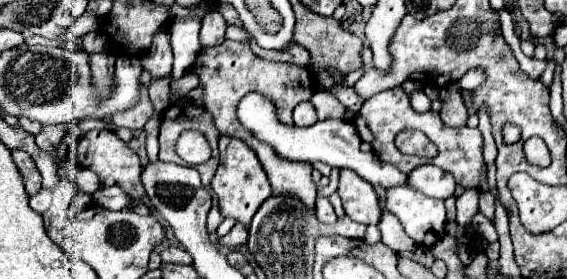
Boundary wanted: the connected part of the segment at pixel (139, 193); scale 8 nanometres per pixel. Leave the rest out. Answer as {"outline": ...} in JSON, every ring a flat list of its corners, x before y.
{"outline":[[92,129,86,135,82,135,80,141,78,141,78,157,76,157,76,161,78,161,80,167,94,171,100,177,104,187,118,185,118,187,128,191,132,187,132,183,134,183,134,197,132,199,142,201,146,197,144,185,140,183,138,155,114,131,110,131,110,129]]}

